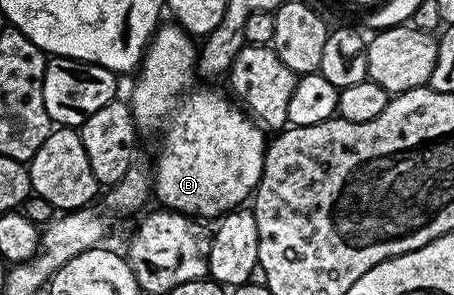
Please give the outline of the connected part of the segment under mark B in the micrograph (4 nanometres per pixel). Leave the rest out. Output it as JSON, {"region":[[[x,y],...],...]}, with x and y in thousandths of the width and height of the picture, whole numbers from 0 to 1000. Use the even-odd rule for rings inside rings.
{"region":[[[452,312],[445,325],[425,325],[419,339],[403,342],[399,353],[399,383],[390,393],[390,434],[368,437],[363,464],[355,475],[355,505],[346,515],[346,559],[333,569],[335,661],[341,668],[341,678],[355,688],[348,695],[361,698],[374,719],[401,719],[405,732],[419,739],[452,739],[443,732],[485,739],[493,732],[498,719],[509,719],[518,705],[533,702],[566,644],[566,620],[579,590],[579,549],[584,546],[584,508],[588,498],[588,447],[577,424],[568,420],[555,393],[542,383],[529,349],[515,346],[502,322],[498,325],[500,329],[487,312]]]}

